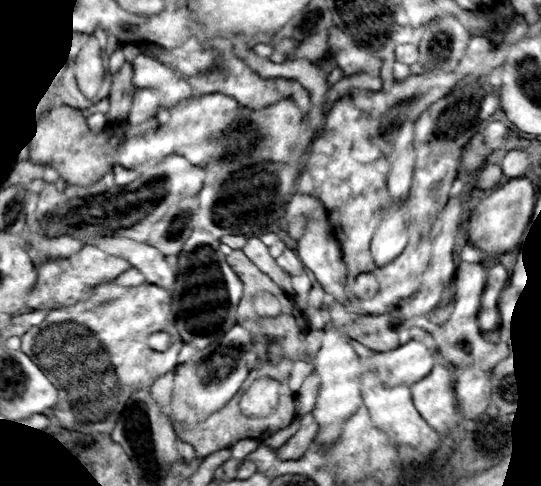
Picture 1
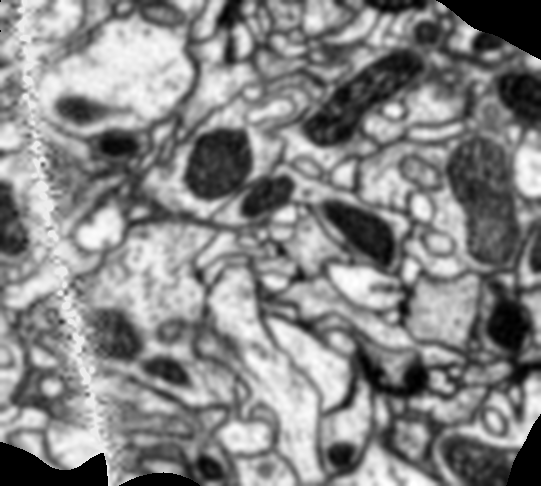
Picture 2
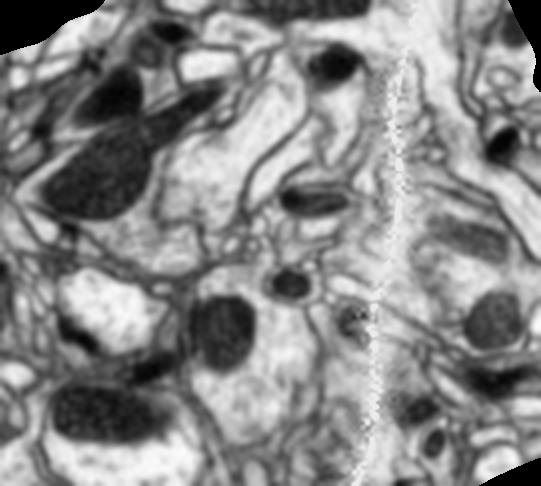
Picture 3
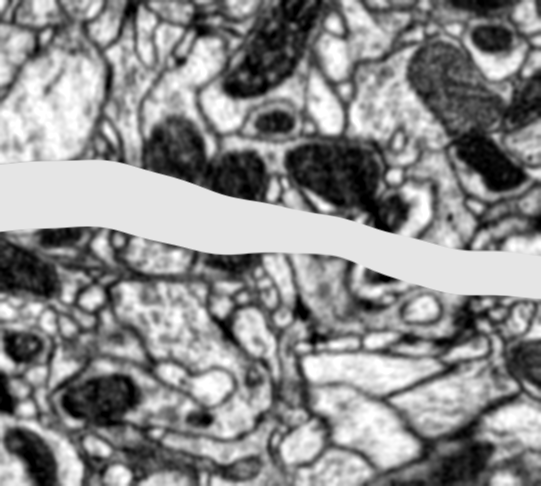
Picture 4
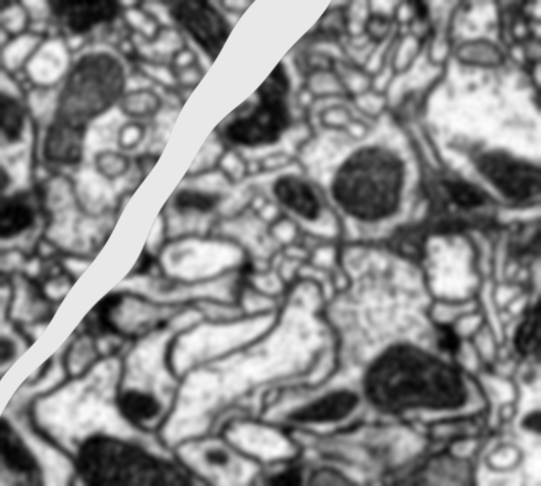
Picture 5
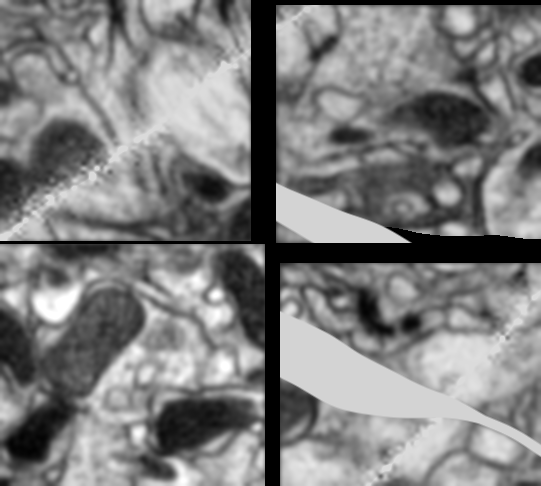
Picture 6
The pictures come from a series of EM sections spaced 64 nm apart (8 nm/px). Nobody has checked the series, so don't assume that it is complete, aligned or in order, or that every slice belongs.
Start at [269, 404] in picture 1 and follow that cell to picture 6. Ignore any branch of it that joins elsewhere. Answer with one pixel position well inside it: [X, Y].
[401, 288]

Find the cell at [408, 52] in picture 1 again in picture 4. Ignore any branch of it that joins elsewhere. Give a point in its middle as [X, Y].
[48, 321]

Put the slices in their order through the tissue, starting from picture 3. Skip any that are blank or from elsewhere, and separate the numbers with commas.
3, 5, 2, 6, 4, 1

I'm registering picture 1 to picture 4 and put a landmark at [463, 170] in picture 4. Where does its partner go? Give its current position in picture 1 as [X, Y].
[160, 428]

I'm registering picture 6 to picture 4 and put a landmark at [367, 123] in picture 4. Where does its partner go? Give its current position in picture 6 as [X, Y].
[173, 377]

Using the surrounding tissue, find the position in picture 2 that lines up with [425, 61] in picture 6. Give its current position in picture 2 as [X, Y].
[113, 279]

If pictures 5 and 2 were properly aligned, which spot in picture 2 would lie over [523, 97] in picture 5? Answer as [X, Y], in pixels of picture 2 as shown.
[107, 35]

